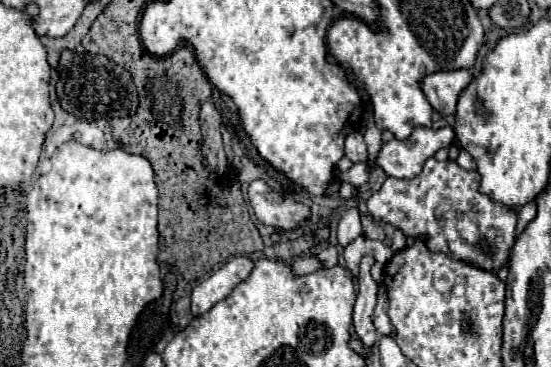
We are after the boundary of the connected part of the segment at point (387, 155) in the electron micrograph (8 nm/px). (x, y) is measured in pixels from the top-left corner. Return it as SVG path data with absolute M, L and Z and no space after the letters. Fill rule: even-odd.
M417 126L407 140L393 138L383 142L377 154L377 166L393 178L415 178L421 172L423 162L439 148L449 146L453 138L455 132L451 126L439 130Z

